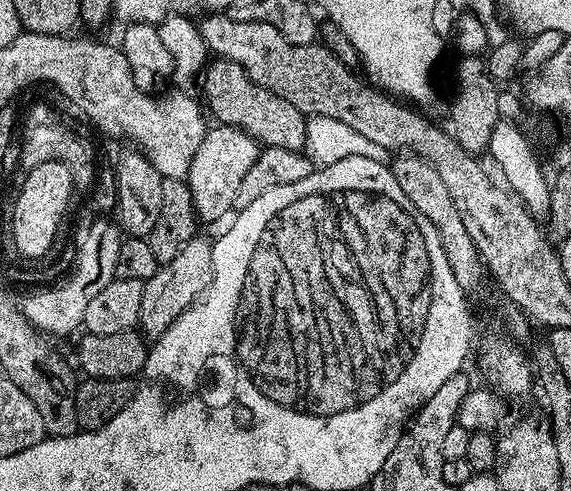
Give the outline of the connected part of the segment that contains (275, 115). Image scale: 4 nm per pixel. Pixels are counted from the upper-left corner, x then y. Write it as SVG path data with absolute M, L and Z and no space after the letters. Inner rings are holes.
M219 57L213 58L209 62L208 66L204 68L202 72L202 84L204 83L204 99L203 102L206 104L208 102L207 110L210 112L212 110L212 115L217 124L223 125L225 127L237 127L242 129L248 134L252 139L256 140L257 143L263 145L264 147L277 147L278 149L290 149L291 151L304 151L306 144L304 142L304 132L306 130L306 116L302 114L298 109L294 109L294 105L290 105L290 101L282 101L282 97L278 97L274 93L270 93L270 89L262 89L262 85L258 85L253 79L246 73L246 69L242 69L242 65L238 65L234 61L229 59L221 59Z

